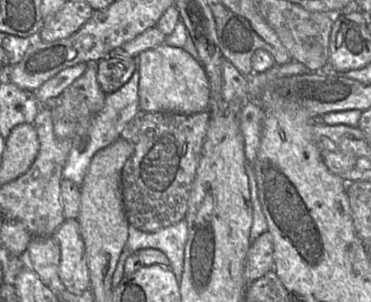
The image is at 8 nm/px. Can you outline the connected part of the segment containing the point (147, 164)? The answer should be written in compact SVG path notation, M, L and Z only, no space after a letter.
M139 110L125 125L121 137L134 146L133 154L125 162L121 173L122 195L129 225L144 232L154 232L185 218L209 120L209 110L194 114Z

